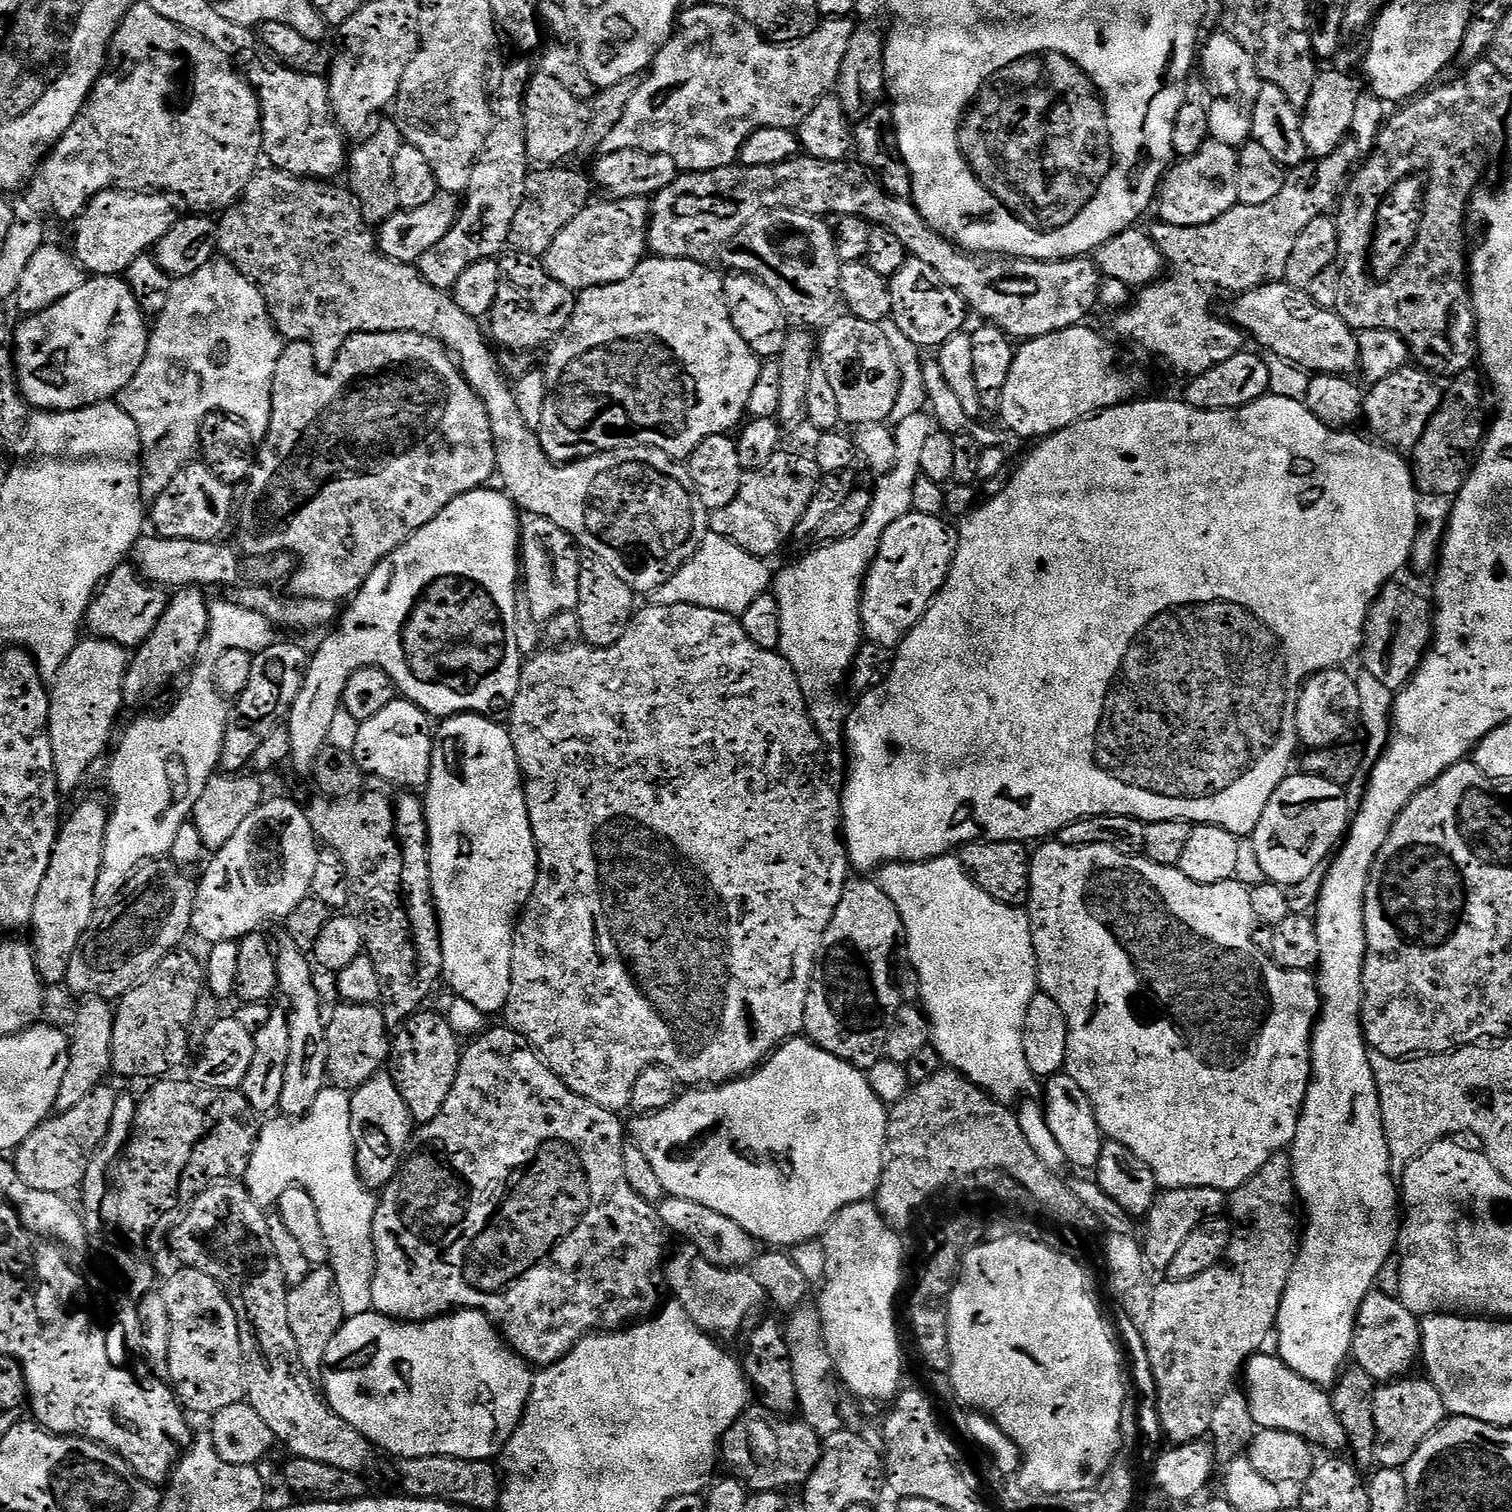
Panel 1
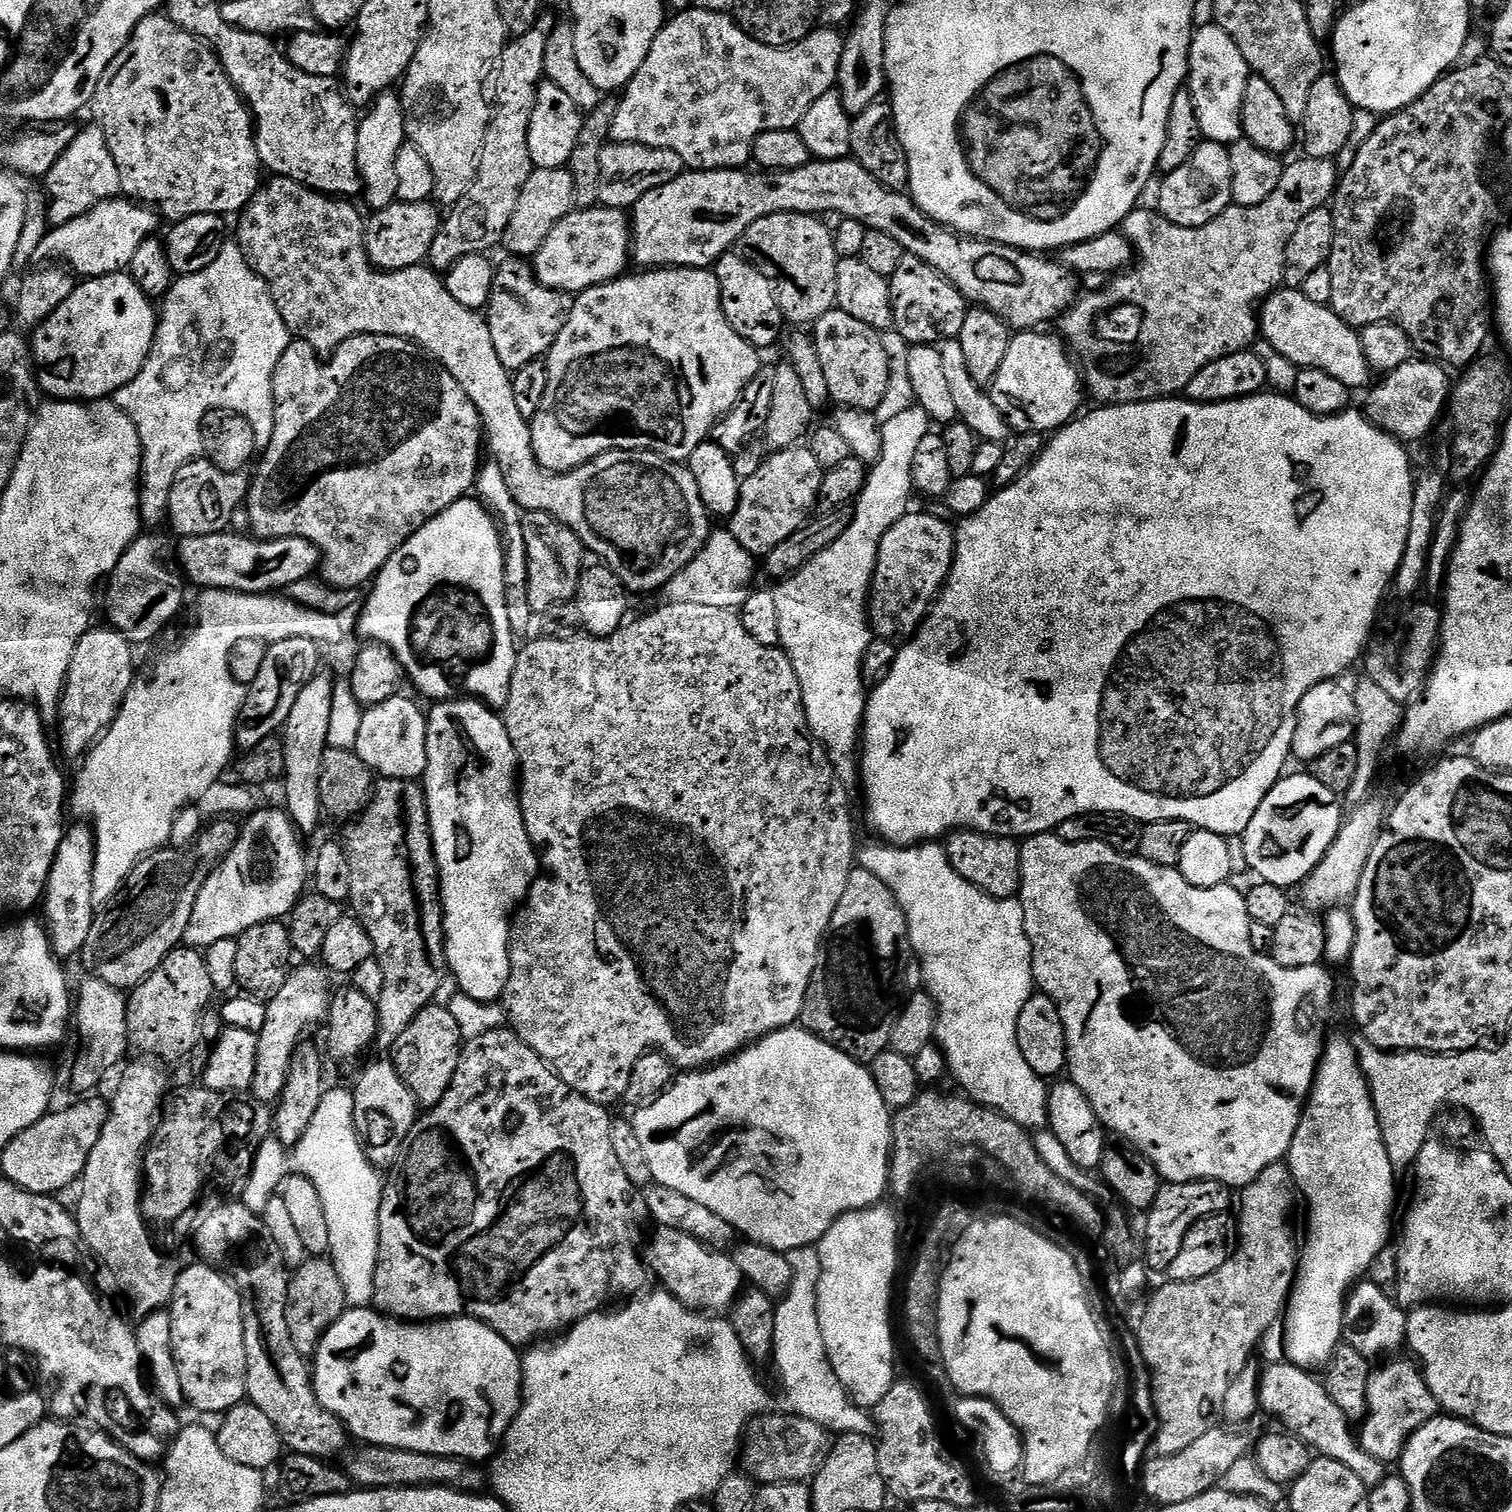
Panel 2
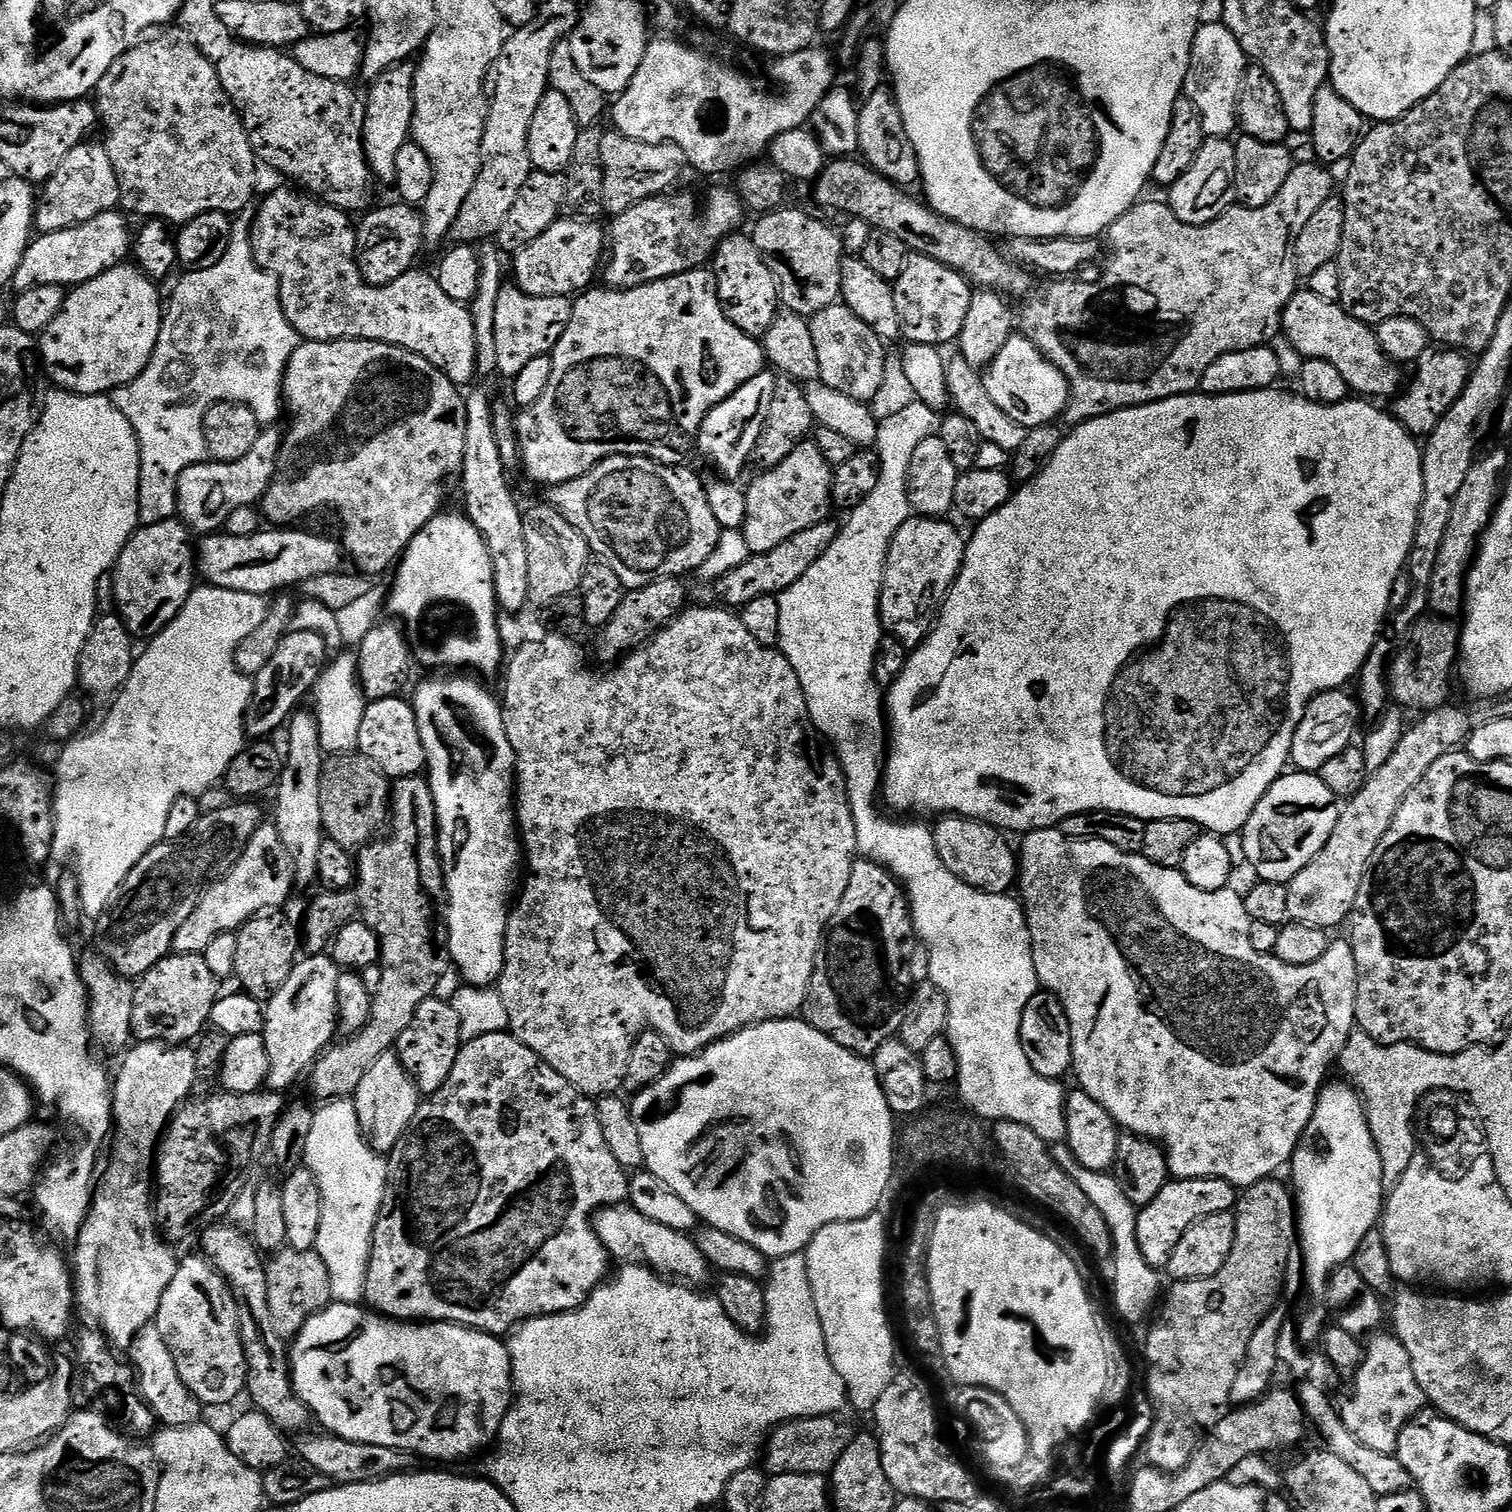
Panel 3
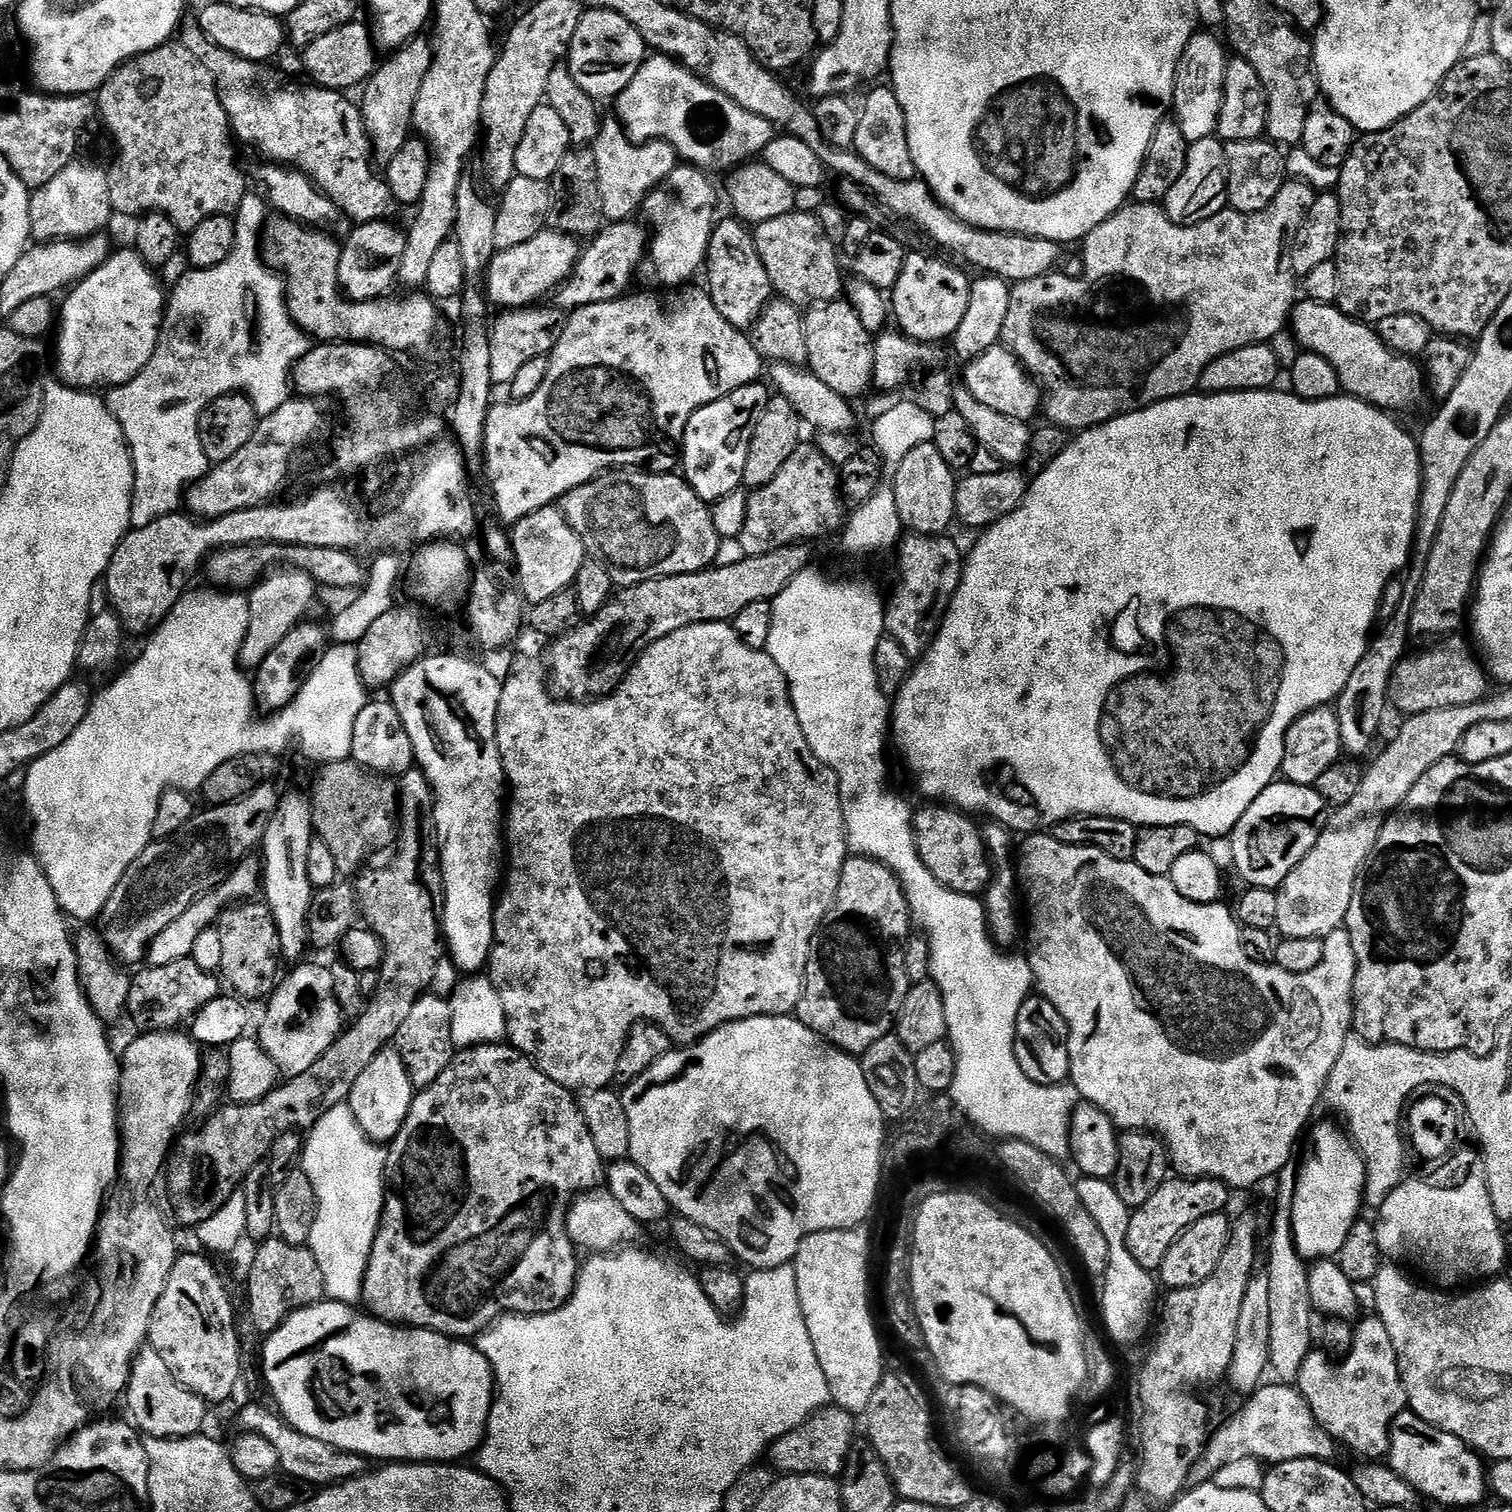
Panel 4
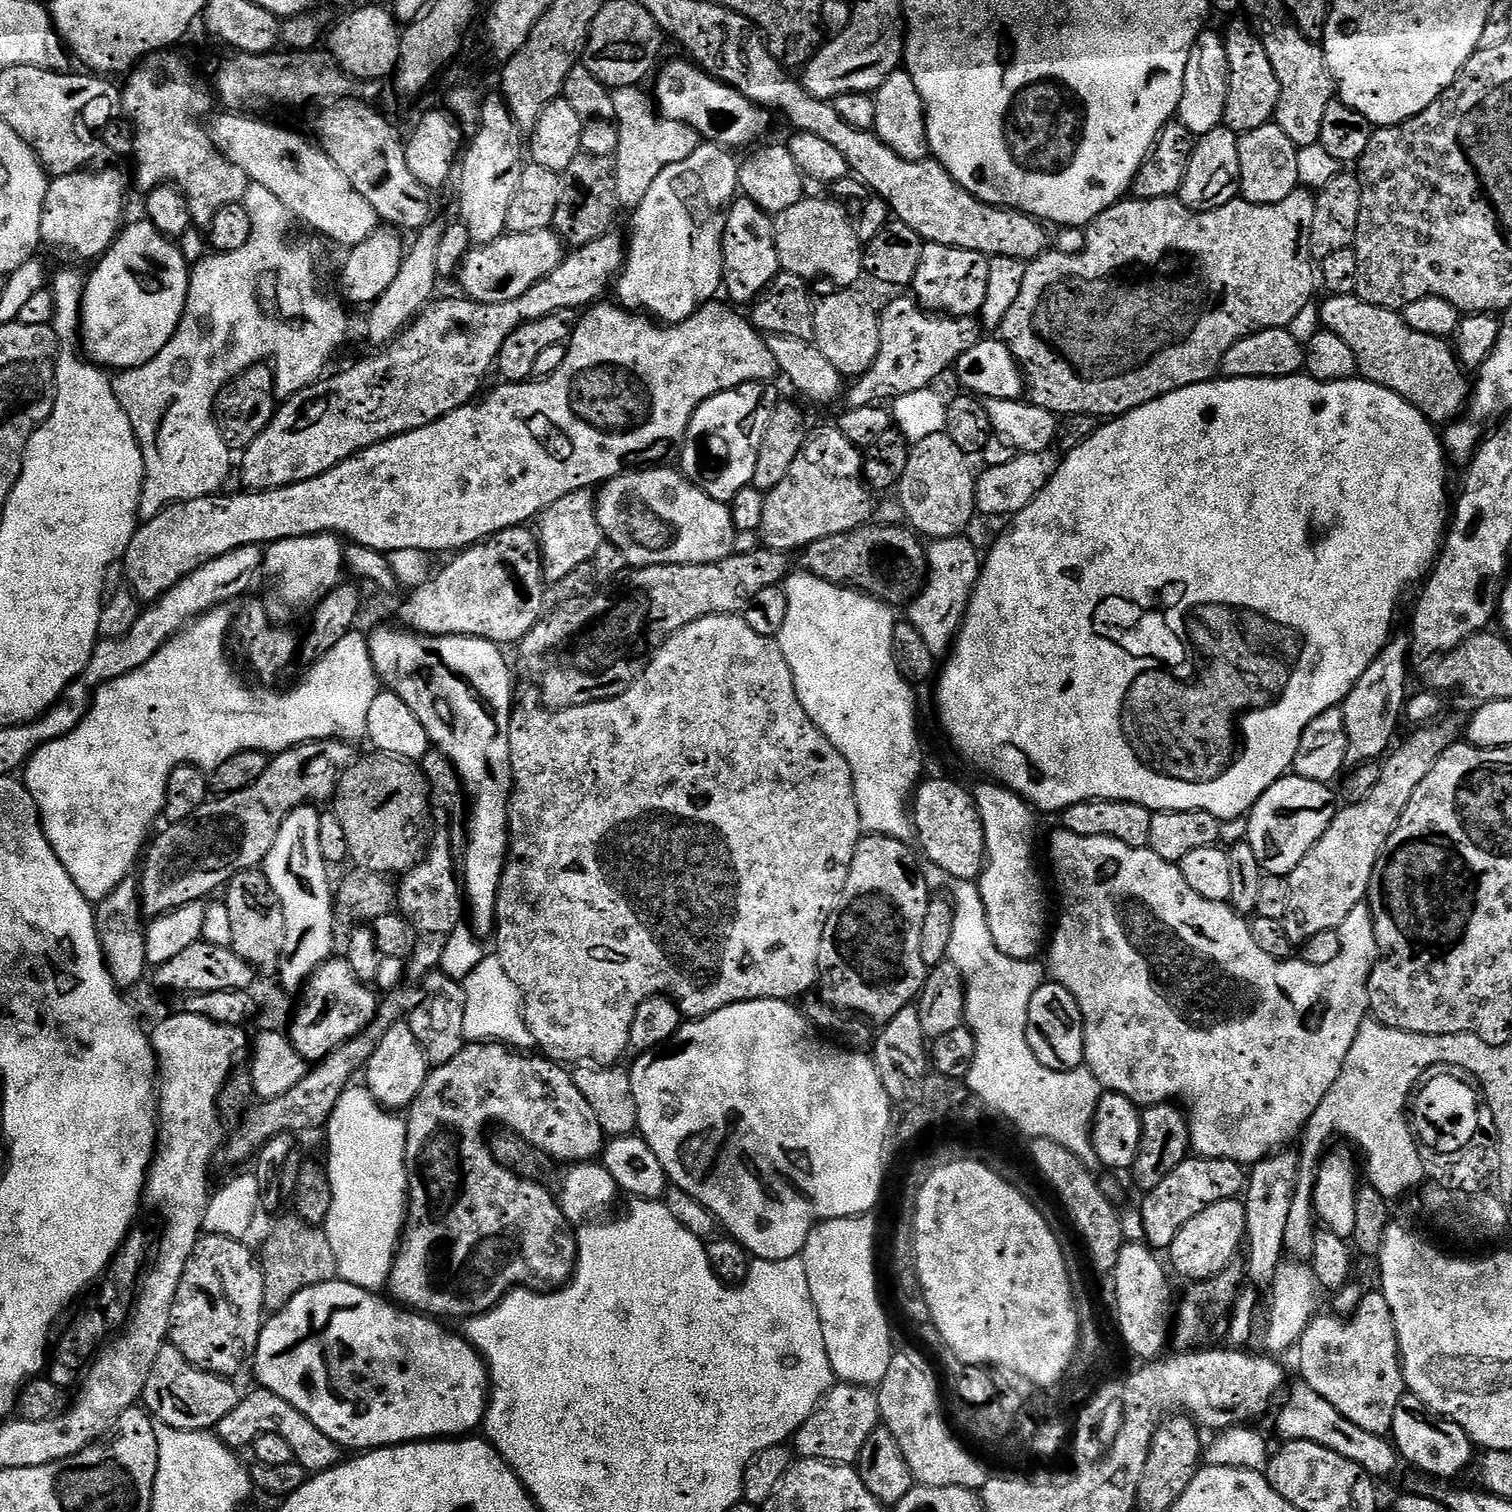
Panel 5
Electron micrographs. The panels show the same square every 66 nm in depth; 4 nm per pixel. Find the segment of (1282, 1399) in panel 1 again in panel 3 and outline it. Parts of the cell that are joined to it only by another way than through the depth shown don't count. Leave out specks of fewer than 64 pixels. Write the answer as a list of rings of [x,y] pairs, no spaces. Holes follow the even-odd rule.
[[[1312,1382],[1299,1385],[1301,1386],[1300,1390],[1298,1389],[1299,1402],[1304,1408],[1307,1423],[1311,1427],[1313,1424],[1320,1431],[1320,1436],[1324,1439],[1323,1447],[1338,1454],[1342,1462],[1347,1462],[1369,1484],[1370,1490],[1374,1490],[1378,1498],[1409,1491],[1413,1487],[1412,1475],[1408,1473],[1406,1466],[1402,1466],[1399,1458],[1395,1454],[1378,1454],[1378,1450],[1370,1450],[1370,1446],[1362,1446],[1362,1442],[1358,1442],[1358,1438],[1354,1438],[1354,1434],[1346,1430],[1341,1409],[1332,1405],[1331,1398],[1318,1385],[1310,1383]]]

